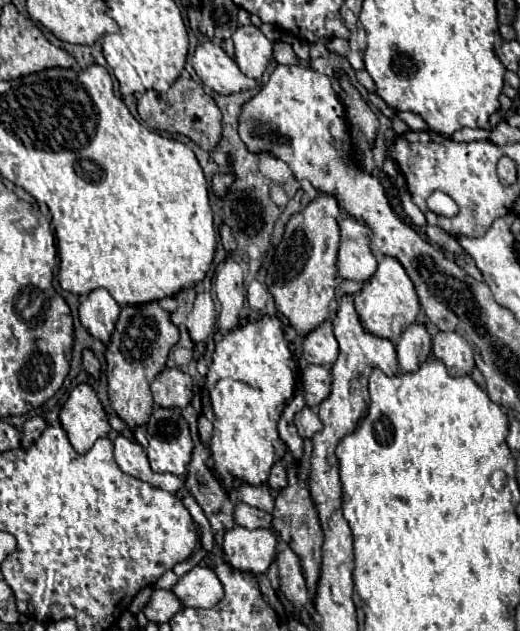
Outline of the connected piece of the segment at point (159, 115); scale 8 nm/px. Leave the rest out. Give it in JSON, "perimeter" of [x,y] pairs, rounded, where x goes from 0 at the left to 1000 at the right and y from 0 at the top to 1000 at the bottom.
{"perimeter":[[[344,122],[317,147],[279,144],[267,154],[267,182],[287,201],[325,211],[348,211],[402,242],[410,242],[425,223],[425,176],[410,154],[394,147],[390,135],[371,128],[367,122]]]}

